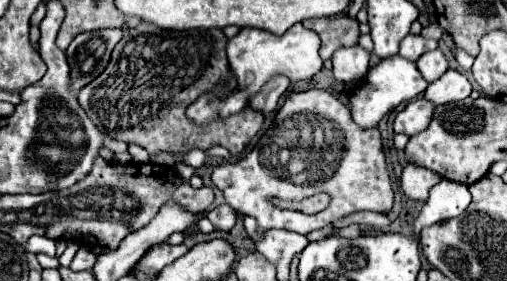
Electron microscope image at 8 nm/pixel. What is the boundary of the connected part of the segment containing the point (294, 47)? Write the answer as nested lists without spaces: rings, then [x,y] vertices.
[[[294,24],[282,36],[262,32],[258,28],[242,28],[234,38],[228,40],[228,48],[226,48],[230,70],[234,72],[234,76],[238,80],[238,90],[226,100],[218,100],[212,96],[200,96],[188,108],[188,118],[198,124],[206,124],[210,120],[216,120],[218,116],[226,118],[226,116],[238,114],[248,106],[250,98],[276,74],[284,74],[292,82],[312,78],[314,74],[318,74],[322,70],[322,58],[318,54],[318,48],[320,48],[318,36],[312,30],[304,28],[302,24]]]

